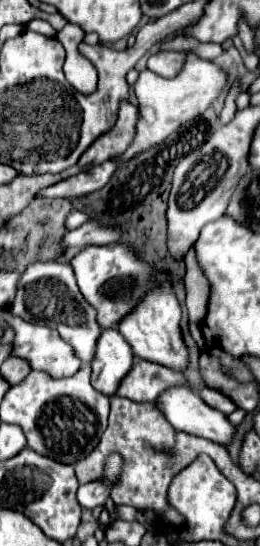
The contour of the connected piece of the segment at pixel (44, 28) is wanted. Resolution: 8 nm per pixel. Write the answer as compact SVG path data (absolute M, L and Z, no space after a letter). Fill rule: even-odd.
M32 20L30 24L26 24L26 30L34 30L34 32L40 32L44 36L56 36L56 30L48 24L48 22L42 22L42 20Z

